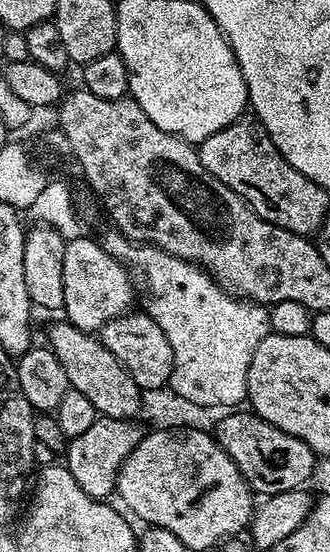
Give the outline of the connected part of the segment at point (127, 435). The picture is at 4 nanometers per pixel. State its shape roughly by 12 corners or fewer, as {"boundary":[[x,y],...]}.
{"boundary":[[97,417],[67,444],[82,493],[107,500],[139,422]]}

